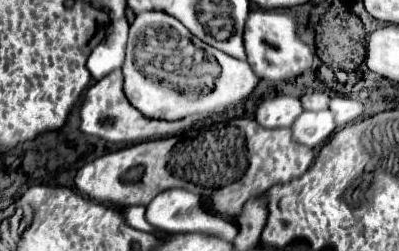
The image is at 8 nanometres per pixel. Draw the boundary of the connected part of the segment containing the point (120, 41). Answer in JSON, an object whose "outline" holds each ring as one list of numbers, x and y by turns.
{"outline":[[122,17,112,21,106,39,88,57,88,71,94,79,102,79,112,71,122,69,126,59,126,41,128,41,126,19]]}

